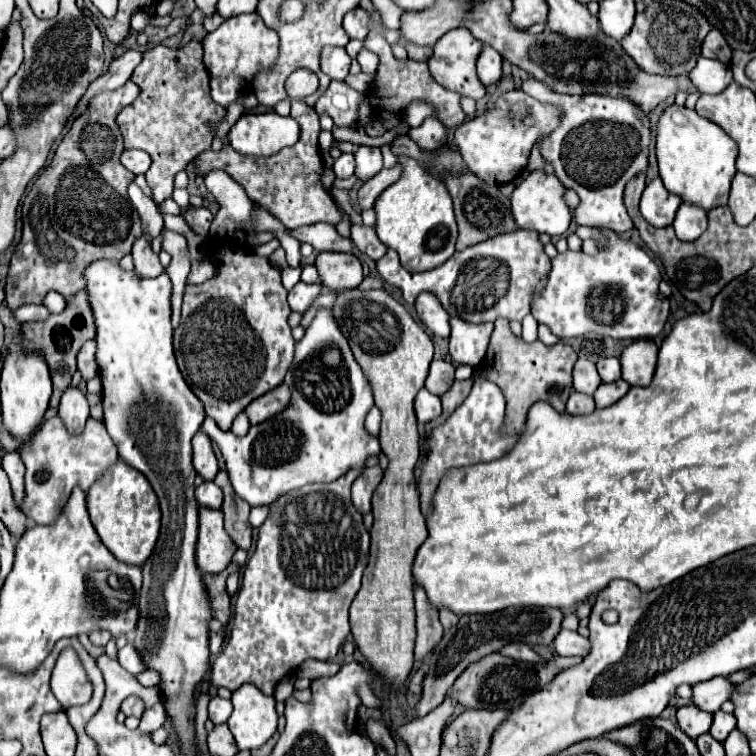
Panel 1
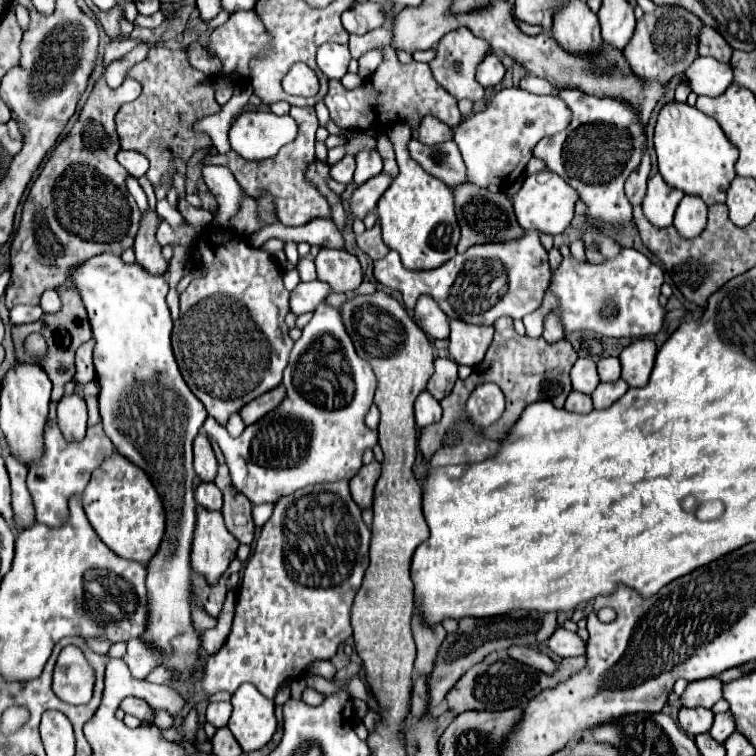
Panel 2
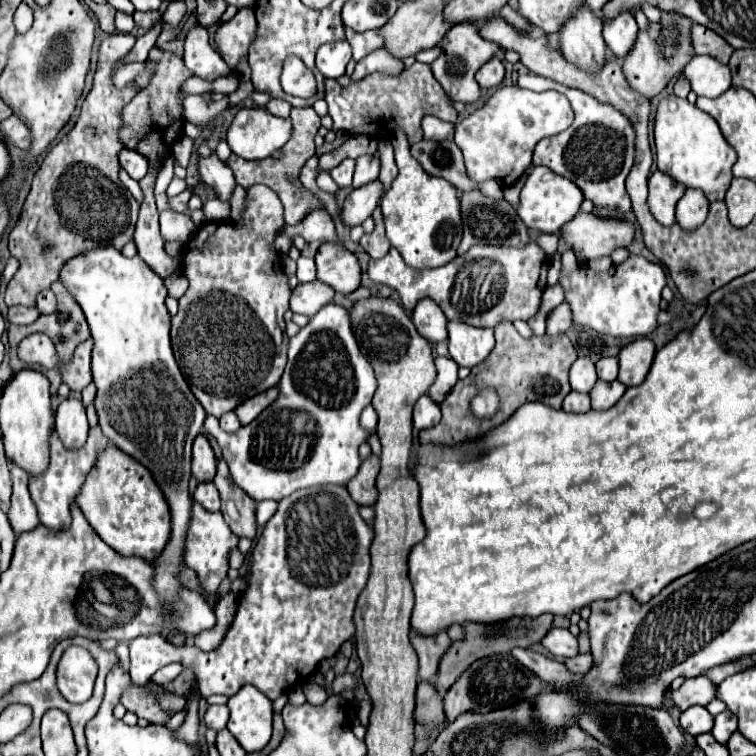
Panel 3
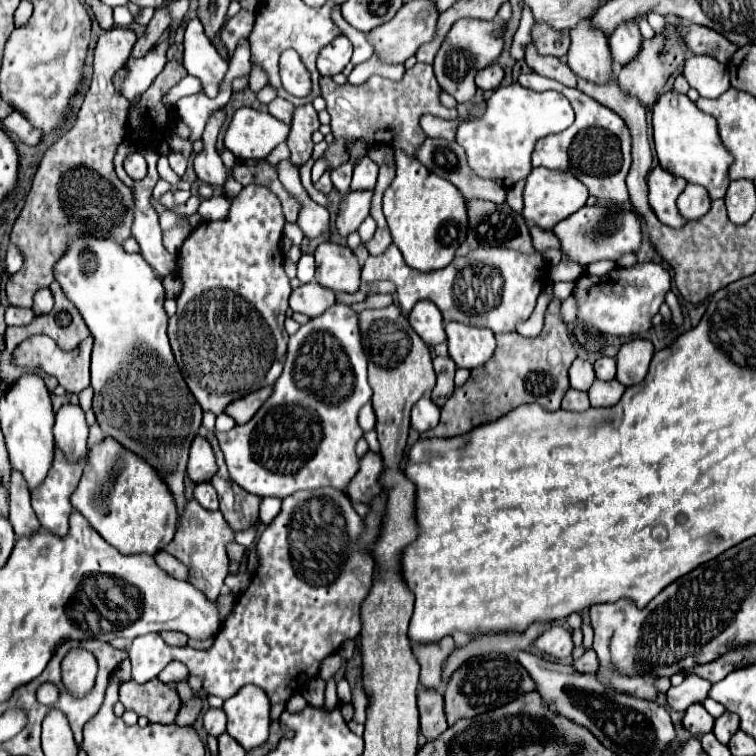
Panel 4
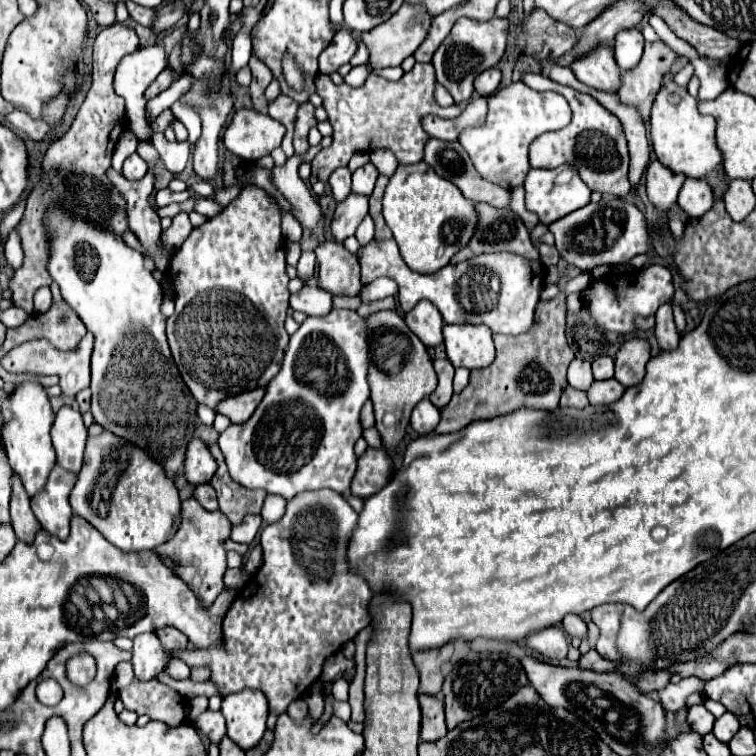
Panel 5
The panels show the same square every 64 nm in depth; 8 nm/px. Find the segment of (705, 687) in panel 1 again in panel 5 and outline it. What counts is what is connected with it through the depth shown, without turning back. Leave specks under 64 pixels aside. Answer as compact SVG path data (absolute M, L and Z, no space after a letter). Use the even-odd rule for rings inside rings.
M686 678L686 680L680 680L678 686L672 686L668 684L666 688L658 690L658 696L660 696L660 702L666 710L680 710L684 708L686 704L686 698L692 694L692 692L702 692L704 690L704 682L698 680L698 678ZM678 706L678 708L674 708Z

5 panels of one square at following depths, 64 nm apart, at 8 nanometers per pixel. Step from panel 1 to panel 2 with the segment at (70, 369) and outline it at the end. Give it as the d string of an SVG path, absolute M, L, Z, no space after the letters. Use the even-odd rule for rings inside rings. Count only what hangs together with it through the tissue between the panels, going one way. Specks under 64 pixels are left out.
M56 288L56 292L58 292L58 296L62 300L62 308L56 314L44 314L38 322L24 324L24 326L14 326L12 328L14 348L18 348L18 354L20 354L24 338L30 332L40 332L48 340L50 352L48 352L48 356L44 360L38 360L38 364L42 366L42 370L48 374L48 378L54 384L54 402L58 402L62 398L64 384L72 380L72 374L74 374L74 352L76 352L76 348L80 344L84 344L86 340L92 338L90 322L88 322L88 316L86 316L86 308L84 308L84 304L80 300L80 294L76 290L72 290L72 288Z

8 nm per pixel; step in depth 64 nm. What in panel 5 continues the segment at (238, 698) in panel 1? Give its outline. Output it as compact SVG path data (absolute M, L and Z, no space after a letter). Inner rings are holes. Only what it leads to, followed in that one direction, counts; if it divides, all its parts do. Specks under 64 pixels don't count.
M246 688L224 696L220 712L226 718L228 738L242 750L250 750L260 742L268 718L268 700L260 690Z

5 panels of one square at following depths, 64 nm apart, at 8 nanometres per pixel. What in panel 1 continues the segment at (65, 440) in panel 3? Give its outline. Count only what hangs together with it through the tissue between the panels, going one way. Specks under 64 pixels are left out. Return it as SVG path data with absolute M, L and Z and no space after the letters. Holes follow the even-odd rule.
M68 388L62 394L58 416L64 420L64 426L70 434L80 434L84 430L84 424L88 420L88 400L78 388Z

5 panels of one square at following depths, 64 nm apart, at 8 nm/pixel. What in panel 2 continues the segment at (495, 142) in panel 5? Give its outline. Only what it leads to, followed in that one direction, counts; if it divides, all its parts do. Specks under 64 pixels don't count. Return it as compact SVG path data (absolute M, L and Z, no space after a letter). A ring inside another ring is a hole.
M522 88L500 90L482 112L466 116L454 128L454 142L468 168L468 180L476 186L514 184L524 174L538 140L562 132L570 118L572 112L558 96L536 96Z

